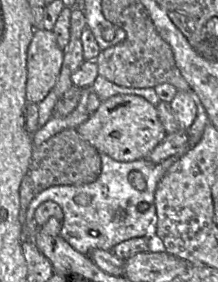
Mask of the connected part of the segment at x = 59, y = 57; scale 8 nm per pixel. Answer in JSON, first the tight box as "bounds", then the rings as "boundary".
{"bounds":[26,29,64,103],"boundary":[[[35,29],[27,50],[26,99],[28,102],[40,103],[53,90],[63,63],[64,52],[57,45],[53,31]]]}

